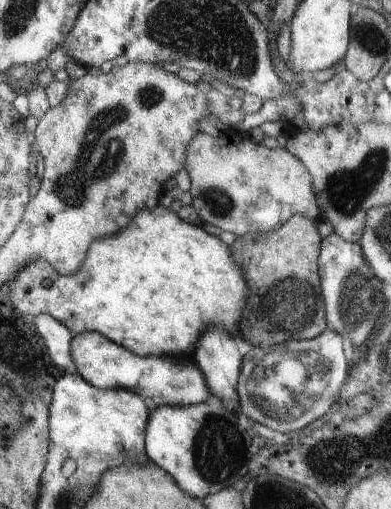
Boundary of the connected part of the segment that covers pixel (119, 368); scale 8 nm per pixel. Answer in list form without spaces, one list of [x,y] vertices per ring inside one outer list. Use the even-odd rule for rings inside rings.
[[[94,331],[72,336],[70,347],[75,373],[84,381],[103,390],[131,390],[145,399],[149,409],[161,405],[182,407],[213,400],[204,374],[189,356],[140,357]]]

